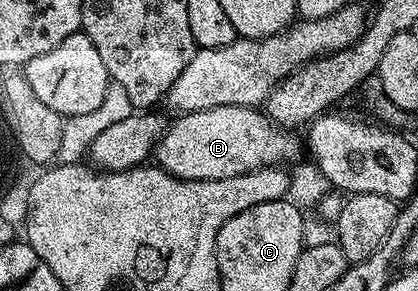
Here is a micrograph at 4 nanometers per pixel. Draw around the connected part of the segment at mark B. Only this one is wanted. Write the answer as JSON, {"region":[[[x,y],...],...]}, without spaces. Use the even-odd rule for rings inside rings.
{"region":[[[213,106],[209,110],[184,112],[176,115],[174,119],[168,123],[167,131],[163,133],[162,139],[160,139],[158,144],[155,145],[153,160],[158,167],[164,168],[169,174],[173,174],[182,180],[216,180],[217,178],[233,178],[234,176],[240,176],[241,174],[252,172],[258,168],[274,168],[279,165],[287,166],[290,165],[290,160],[298,158],[299,148],[301,152],[300,137],[298,140],[298,138],[295,137],[296,133],[294,131],[279,127],[279,125],[267,115],[266,111],[260,110],[258,107],[246,108],[245,106]]]}

